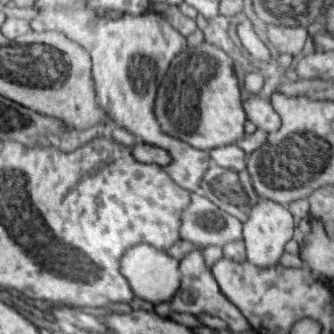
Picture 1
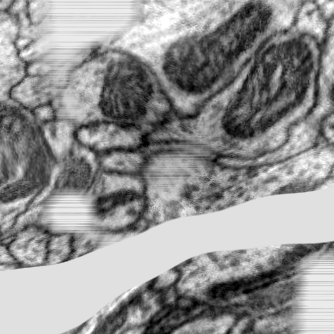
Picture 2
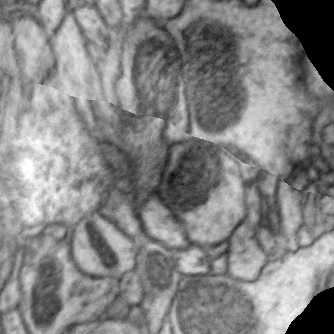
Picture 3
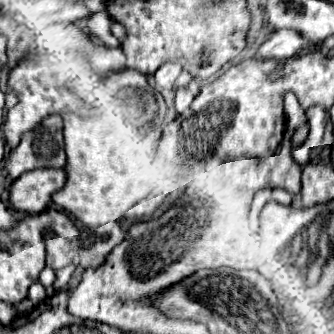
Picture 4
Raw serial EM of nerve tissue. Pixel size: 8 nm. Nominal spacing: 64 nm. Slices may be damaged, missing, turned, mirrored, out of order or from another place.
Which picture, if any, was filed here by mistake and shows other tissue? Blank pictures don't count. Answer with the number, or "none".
4

